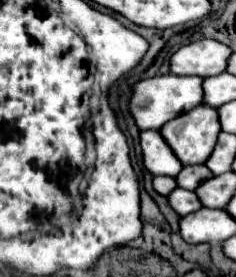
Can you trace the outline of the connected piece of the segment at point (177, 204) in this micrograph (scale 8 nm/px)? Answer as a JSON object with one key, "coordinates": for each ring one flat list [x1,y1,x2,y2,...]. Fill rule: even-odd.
{"coordinates":[[174,189,170,195,168,195,168,201,170,201,170,207,180,215,180,217,184,217,184,215,188,215,188,213,192,213,192,211,198,211,202,205,200,205,200,201,198,201,198,197,196,197,196,193,192,193,192,191,186,191,186,189]]}

